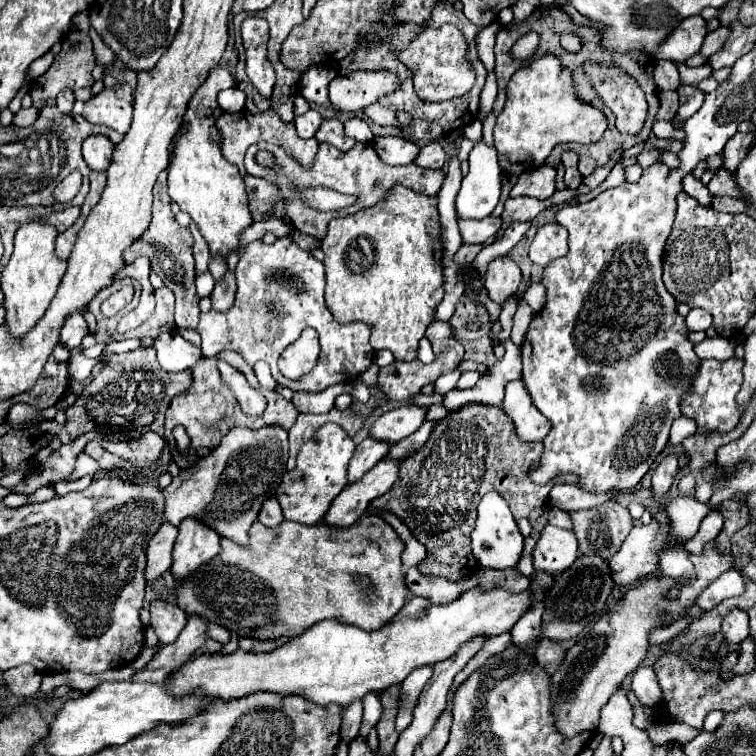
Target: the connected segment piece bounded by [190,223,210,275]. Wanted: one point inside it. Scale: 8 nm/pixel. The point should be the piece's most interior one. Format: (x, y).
(201, 254)

